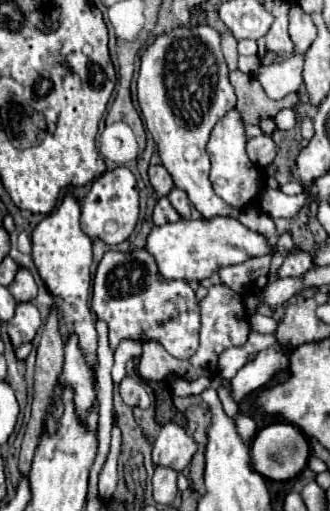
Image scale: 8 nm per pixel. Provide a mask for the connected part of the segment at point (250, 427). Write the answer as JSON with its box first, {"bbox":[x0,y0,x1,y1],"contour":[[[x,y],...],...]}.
{"bbox":[236,415,256,445],"contour":[[[238,415],[236,417],[236,427],[238,427],[240,437],[250,445],[254,441],[254,435],[256,435],[256,423],[254,423],[254,419],[246,417],[246,415]]]}

